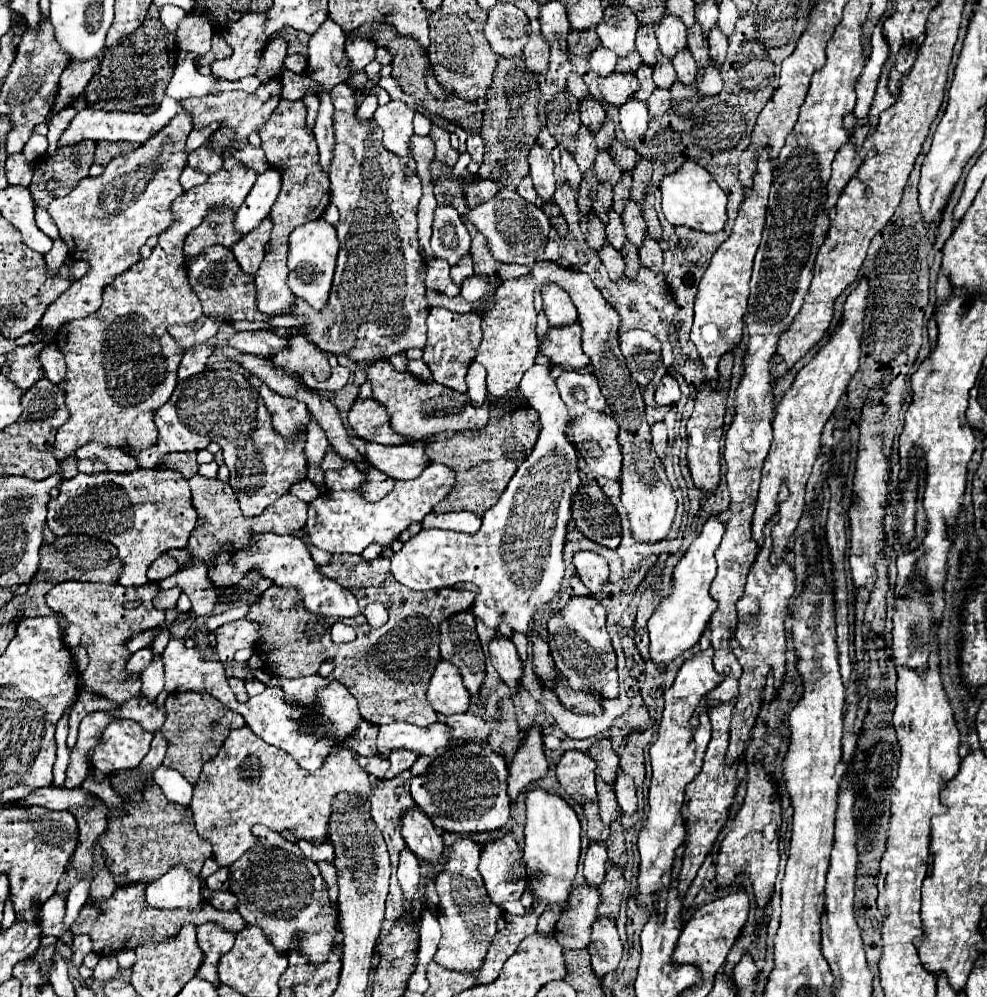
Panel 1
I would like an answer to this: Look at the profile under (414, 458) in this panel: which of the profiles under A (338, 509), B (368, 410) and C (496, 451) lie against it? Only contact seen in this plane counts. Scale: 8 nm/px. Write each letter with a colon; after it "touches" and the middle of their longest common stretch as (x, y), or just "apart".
A: touches (417, 476)
B: touches (391, 445)
C: touches (426, 452)

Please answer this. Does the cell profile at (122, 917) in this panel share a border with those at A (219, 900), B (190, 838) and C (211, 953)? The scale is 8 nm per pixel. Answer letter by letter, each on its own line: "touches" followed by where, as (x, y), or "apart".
A: touches (216, 907)
B: touches (133, 882)
C: touches (217, 924)

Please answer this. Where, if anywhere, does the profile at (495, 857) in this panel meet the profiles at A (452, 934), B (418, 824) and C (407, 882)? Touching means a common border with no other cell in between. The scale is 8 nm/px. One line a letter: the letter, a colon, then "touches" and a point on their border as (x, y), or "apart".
A: touches (484, 883)
B: apart
C: apart

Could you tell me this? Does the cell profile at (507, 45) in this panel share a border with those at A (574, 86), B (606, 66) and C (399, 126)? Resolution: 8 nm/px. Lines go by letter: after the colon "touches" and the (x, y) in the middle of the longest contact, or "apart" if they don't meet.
A: apart
B: apart
C: apart

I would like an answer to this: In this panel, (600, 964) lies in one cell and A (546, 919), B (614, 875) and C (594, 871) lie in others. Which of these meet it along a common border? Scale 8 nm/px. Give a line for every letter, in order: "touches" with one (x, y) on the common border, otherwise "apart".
A: apart
B: touches (606, 916)
C: apart

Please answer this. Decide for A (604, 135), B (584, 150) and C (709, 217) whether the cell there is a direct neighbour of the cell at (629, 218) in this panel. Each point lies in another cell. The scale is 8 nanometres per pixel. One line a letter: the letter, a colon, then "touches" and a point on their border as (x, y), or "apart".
A: apart
B: apart
C: apart

